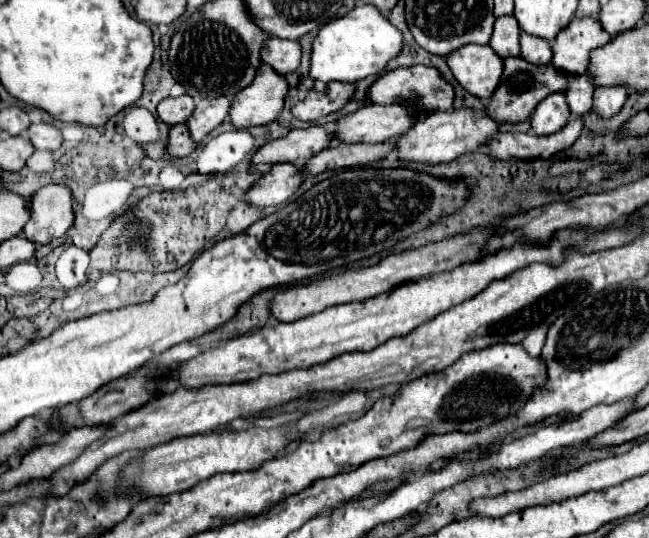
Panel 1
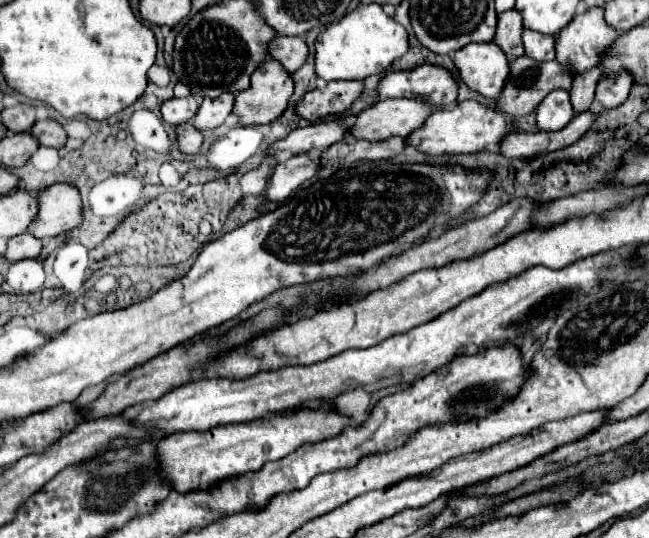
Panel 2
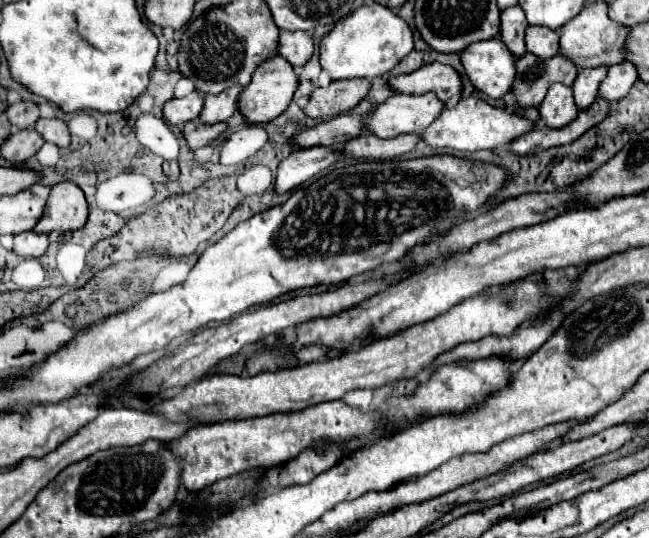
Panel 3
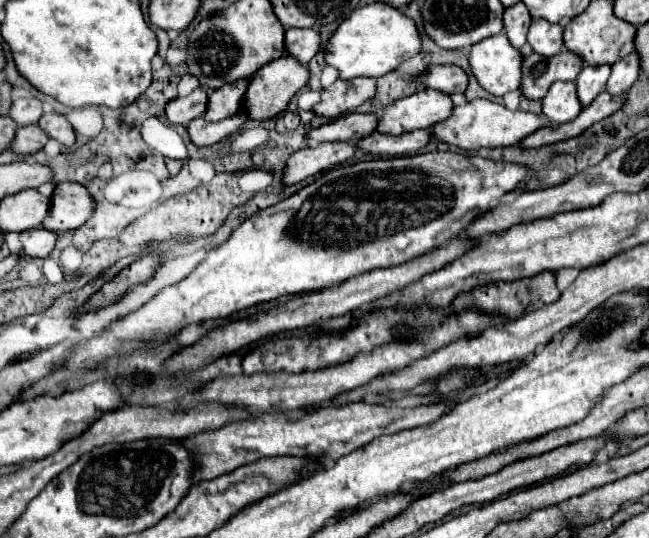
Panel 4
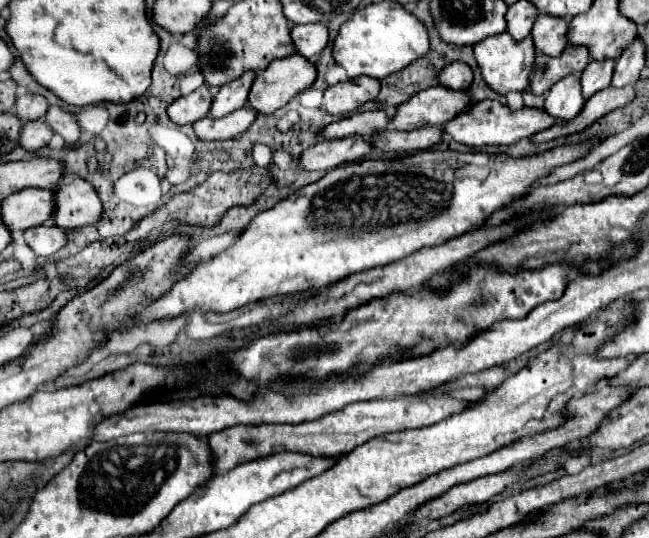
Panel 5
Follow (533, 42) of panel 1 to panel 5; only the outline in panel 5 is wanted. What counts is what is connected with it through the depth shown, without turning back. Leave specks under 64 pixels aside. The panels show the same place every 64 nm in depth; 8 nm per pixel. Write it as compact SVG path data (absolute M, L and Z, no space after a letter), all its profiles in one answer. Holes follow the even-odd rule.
M538 14L538 20L532 28L534 44L540 52L548 56L560 56L560 52L568 46L568 22L556 20L556 16Z

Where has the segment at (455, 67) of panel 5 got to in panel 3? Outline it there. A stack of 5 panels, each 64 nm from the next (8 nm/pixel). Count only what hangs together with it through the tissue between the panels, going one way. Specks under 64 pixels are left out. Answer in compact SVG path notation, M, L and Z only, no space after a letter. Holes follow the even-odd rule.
M432 62L418 68L412 74L392 78L390 86L402 94L434 92L442 102L448 102L454 96L458 98L464 88L462 76L452 66L446 66L440 62Z

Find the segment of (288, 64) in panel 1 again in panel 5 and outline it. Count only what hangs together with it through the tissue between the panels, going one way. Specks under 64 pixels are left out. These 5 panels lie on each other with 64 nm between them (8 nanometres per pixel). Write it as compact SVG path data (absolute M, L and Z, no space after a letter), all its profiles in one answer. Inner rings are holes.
M298 24L292 26L292 40L298 54L314 60L328 44L328 28L324 24Z

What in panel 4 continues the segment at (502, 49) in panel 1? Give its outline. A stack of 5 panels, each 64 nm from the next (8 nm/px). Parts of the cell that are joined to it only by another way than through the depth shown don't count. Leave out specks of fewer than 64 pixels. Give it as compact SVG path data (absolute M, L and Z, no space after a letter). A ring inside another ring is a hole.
M518 2L504 10L504 30L514 48L522 48L526 44L526 34L532 24L532 16L524 2Z

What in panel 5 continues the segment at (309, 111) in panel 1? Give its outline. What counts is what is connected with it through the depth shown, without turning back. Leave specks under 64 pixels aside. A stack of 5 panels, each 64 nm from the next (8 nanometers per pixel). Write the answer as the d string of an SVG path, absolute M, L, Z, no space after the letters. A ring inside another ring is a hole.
M358 76L356 80L328 86L324 92L322 108L330 114L346 116L356 112L362 104L376 100L378 94L380 94L380 80L372 80L370 76Z

